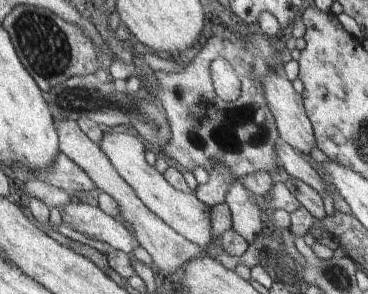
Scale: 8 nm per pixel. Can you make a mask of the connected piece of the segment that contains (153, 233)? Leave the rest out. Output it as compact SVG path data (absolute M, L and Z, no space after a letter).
M59 117L56 120L55 125L56 125L56 130L59 132L59 139L60 139L60 146L61 146L60 152L63 154L66 154L71 160L73 160L73 162L75 164L78 164L91 177L91 180L93 180L93 182L96 184L97 188L101 189L103 194L109 195L118 204L118 207L120 208L120 219L122 220L122 222L125 223L127 225L127 228L129 228L134 233L134 235L136 236L136 239L138 240L138 244L140 246L142 246L143 248L145 248L147 250L147 252L149 252L149 254L152 256L153 264L155 264L155 266L157 266L157 268L159 268L159 270L167 277L169 277L171 274L177 275L180 272L180 268L183 266L184 263L186 263L188 260L191 260L192 258L197 257L201 253L207 252L207 250L210 249L210 245L212 245L212 243L214 243L214 245L218 247L217 242L218 242L219 236L221 236L222 233L225 232L226 230L229 230L232 228L231 211L228 206L228 203L226 201L224 201L223 203L214 205L210 209L211 234L212 234L211 244L207 244L205 246L199 246L197 243L194 243L194 242L191 242L190 240L187 240L184 236L181 236L178 232L175 232L175 230L173 230L173 228L171 228L168 224L165 224L165 222L163 222L163 220L161 220L161 218L159 218L159 216L157 216L156 214L153 214L153 212L151 212L145 206L145 204L143 204L143 202L141 202L141 200L139 200L139 197L135 194L135 191L133 190L133 188L131 188L131 186L129 186L129 184L127 184L127 182L125 182L125 180L123 180L122 176L119 176L119 173L115 170L115 167L111 164L111 161L108 159L108 156L101 150L101 147L96 142L93 142L93 140L91 140L83 132L83 130L81 130L81 128L79 128L79 125L77 124L76 120L71 120L71 119L68 119L67 117Z

